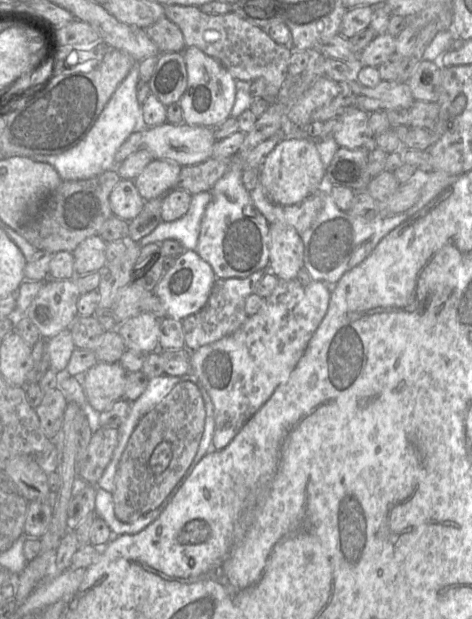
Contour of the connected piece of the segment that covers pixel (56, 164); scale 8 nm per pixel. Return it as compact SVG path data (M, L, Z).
M135 62L85 137L77 145L61 154L36 155L30 159L50 164L63 181L89 179L104 171L115 169L115 155L120 146L130 134L143 130L145 126L142 121L142 104L138 102L136 96L139 80L139 62Z

